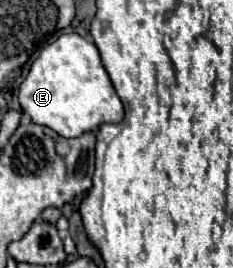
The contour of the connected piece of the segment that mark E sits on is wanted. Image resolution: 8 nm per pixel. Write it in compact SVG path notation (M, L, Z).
M76 33L60 35L52 45L48 45L38 55L38 59L30 67L30 73L26 75L26 79L20 85L18 101L20 101L22 113L26 113L32 119L32 123L50 127L52 131L56 131L62 137L80 137L82 133L96 131L102 123L118 123L124 117L122 103L114 91L114 85L112 85L102 61L100 61L100 53L98 53L96 45Z

